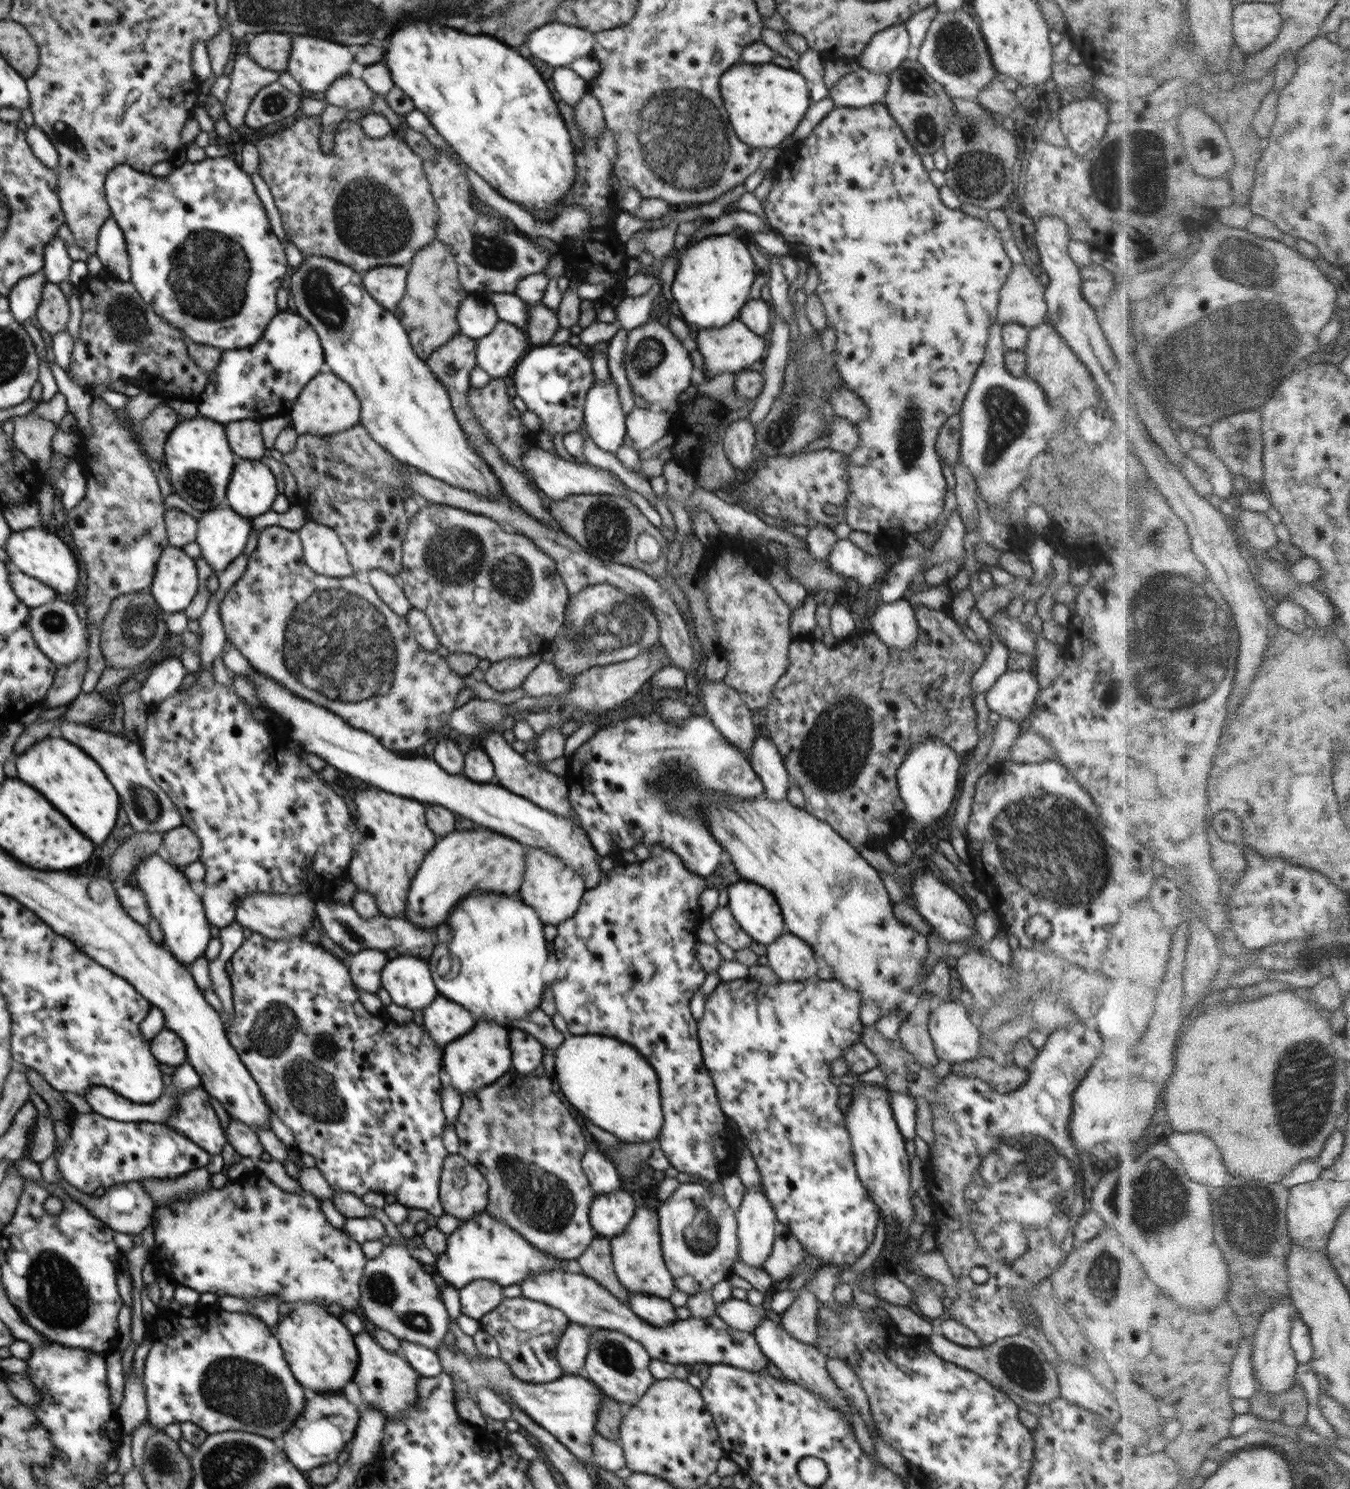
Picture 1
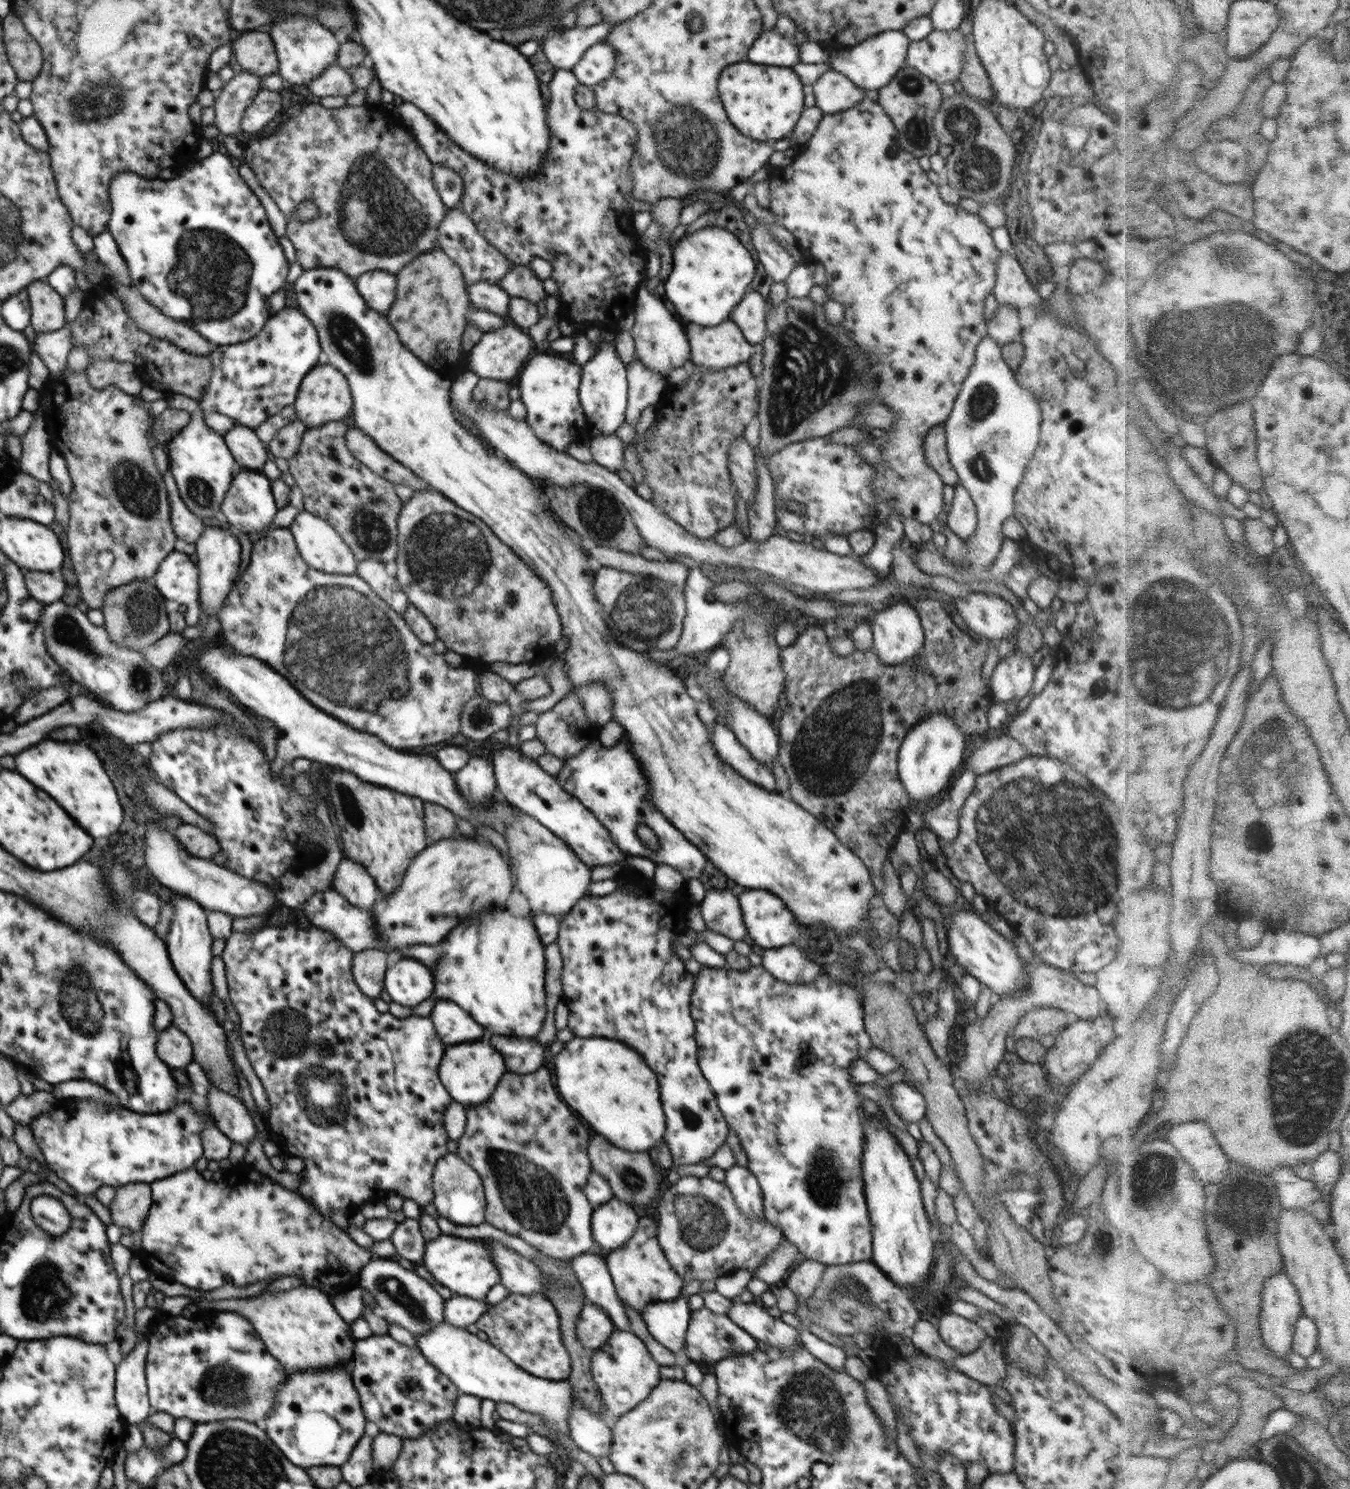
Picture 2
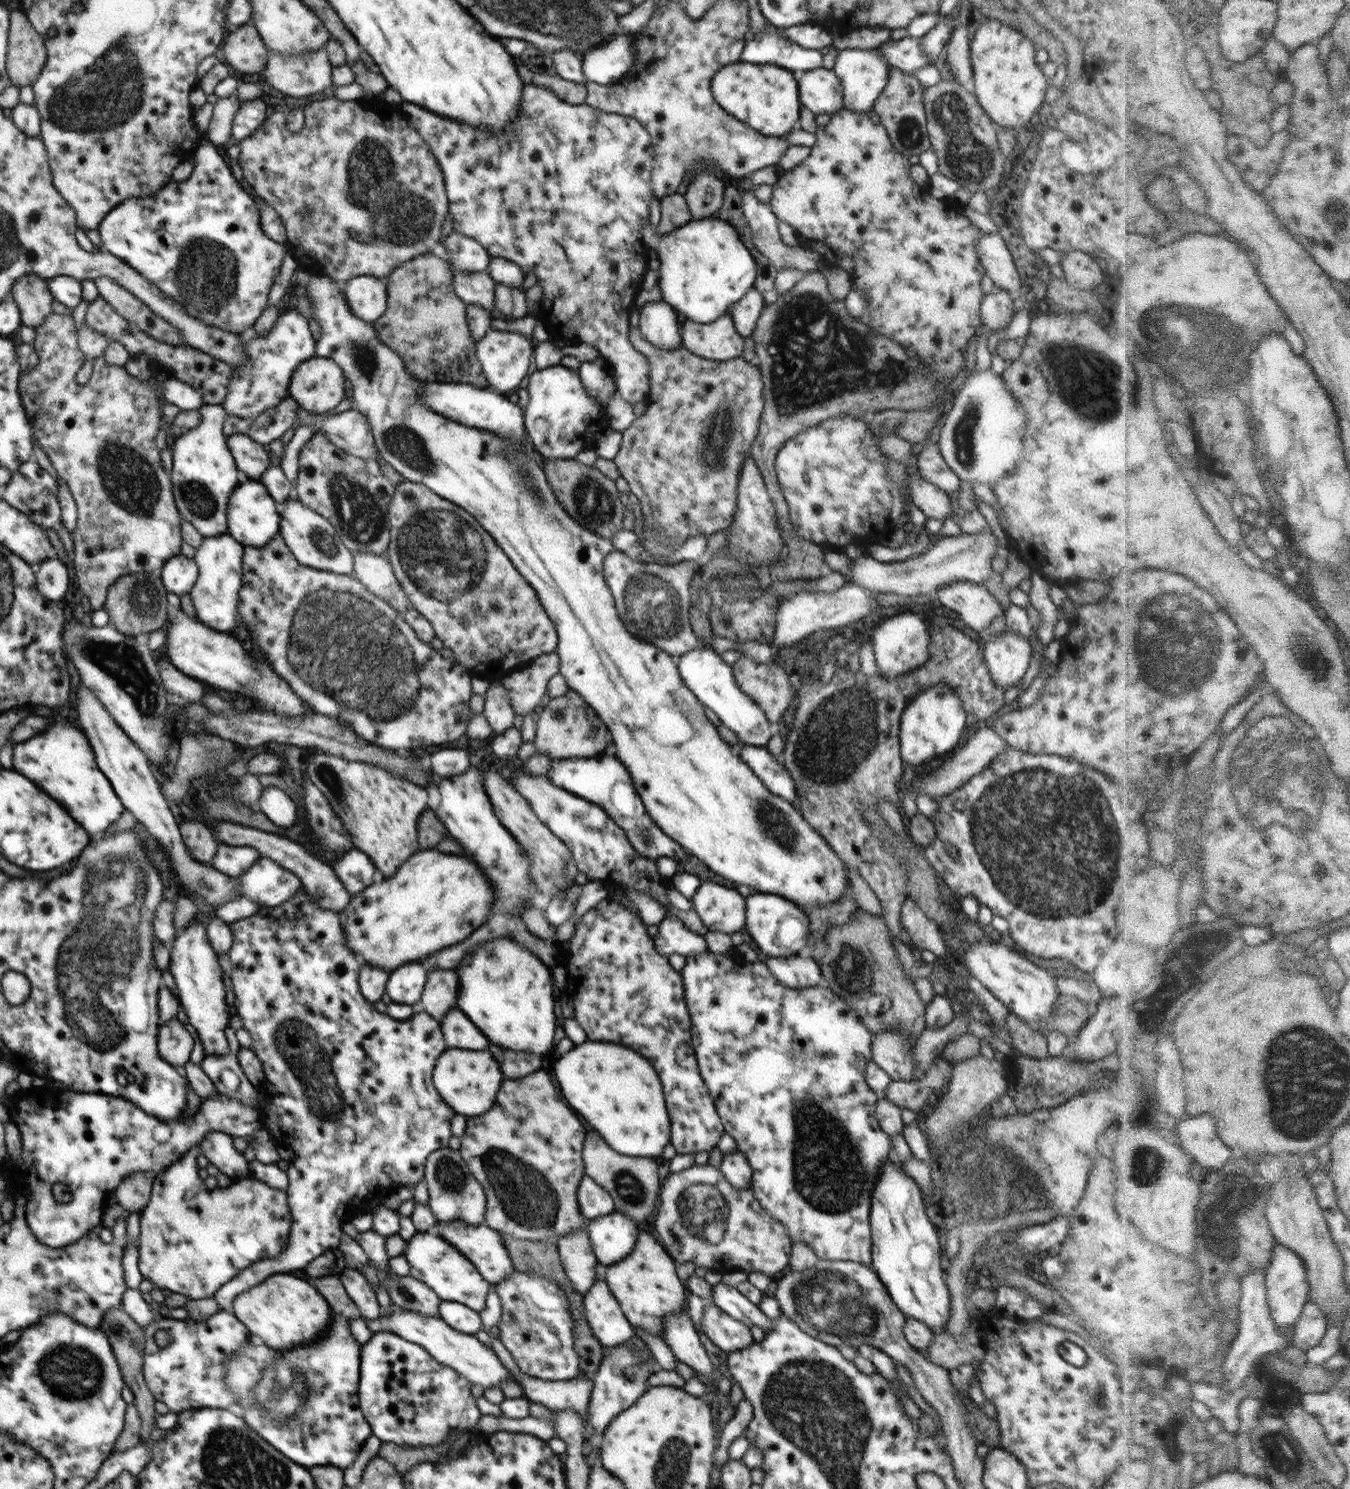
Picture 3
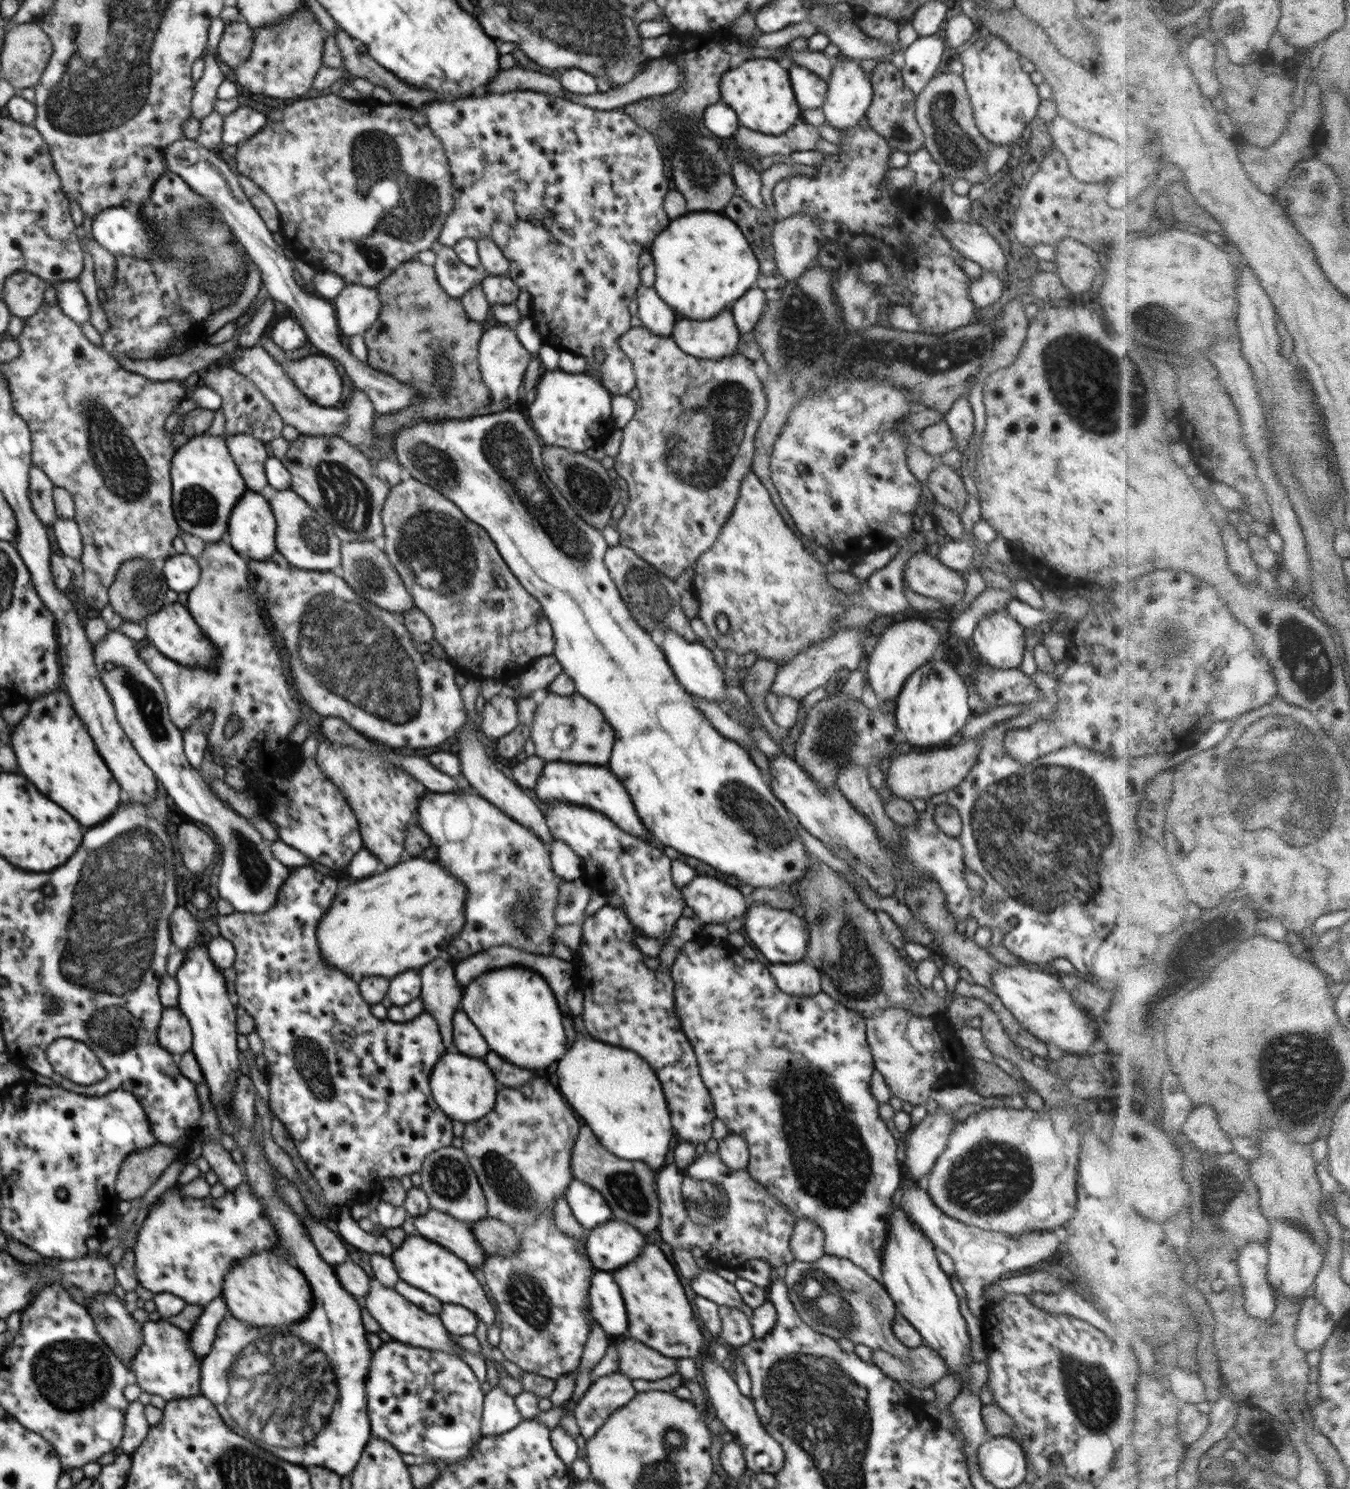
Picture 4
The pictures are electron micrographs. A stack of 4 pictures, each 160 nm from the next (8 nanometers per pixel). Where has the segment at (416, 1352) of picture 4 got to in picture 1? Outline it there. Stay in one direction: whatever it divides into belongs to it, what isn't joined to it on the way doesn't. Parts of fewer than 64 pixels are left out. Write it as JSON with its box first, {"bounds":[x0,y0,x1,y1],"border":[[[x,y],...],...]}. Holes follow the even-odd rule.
{"bounds":[354,1331,422,1419],"border":[[[366,1331],[354,1335],[354,1345],[359,1354],[358,1368],[354,1382],[358,1384],[364,1403],[368,1408],[380,1410],[384,1418],[398,1419],[414,1408],[417,1399],[417,1382],[422,1377],[410,1363],[398,1357],[395,1352],[382,1349]]]}

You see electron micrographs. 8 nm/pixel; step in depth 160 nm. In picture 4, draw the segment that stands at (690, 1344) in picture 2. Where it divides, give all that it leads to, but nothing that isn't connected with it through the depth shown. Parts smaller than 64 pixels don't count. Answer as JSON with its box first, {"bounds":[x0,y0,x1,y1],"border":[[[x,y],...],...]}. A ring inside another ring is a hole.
{"bounds":[719,1306,753,1348],"border":[[[719,1306],[720,1337],[734,1348],[747,1346],[753,1341],[752,1325],[740,1309]]]}

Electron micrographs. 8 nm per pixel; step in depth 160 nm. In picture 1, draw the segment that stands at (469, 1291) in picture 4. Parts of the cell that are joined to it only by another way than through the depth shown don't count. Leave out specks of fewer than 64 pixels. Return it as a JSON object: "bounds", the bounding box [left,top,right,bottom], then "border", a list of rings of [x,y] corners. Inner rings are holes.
{"bounds":[431,1210,560,1290],"border":[[[484,1210],[462,1222],[448,1235],[446,1250],[438,1255],[431,1270],[458,1290],[476,1280],[488,1280],[503,1288],[520,1285],[524,1279],[532,1277],[534,1272],[560,1270],[560,1264],[560,1259],[533,1247],[519,1232],[497,1221]]]}

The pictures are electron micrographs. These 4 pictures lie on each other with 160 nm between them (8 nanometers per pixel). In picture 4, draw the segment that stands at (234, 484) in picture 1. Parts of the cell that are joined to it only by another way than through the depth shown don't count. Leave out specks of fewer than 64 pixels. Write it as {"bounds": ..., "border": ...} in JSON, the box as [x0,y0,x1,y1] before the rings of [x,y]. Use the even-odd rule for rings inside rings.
{"bounds":[228,489,277,561],"border":[[[247,489],[234,505],[228,523],[228,538],[238,554],[247,559],[267,561],[277,550],[275,532],[277,522],[271,504],[261,493]]]}

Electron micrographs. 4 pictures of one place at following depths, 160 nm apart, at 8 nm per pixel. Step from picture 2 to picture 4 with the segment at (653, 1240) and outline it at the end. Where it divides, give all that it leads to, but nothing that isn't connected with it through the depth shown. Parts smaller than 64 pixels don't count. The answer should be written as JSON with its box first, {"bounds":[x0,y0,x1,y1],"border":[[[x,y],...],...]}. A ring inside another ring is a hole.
{"bounds":[610,1243,704,1359],"border":[[[646,1243],[632,1262],[610,1274],[622,1292],[628,1316],[627,1332],[632,1340],[674,1359],[692,1359],[700,1353],[704,1336],[694,1318],[686,1290],[662,1249]]]}

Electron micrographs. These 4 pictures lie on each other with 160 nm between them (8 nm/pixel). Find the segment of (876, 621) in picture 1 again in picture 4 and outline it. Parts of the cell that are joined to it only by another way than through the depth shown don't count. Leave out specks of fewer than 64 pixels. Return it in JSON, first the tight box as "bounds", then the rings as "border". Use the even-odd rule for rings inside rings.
{"bounds":[866,619,942,701],"border":[[[907,619],[894,622],[880,636],[880,641],[868,658],[866,680],[874,689],[880,701],[895,700],[900,694],[906,679],[919,667],[924,666],[934,656],[942,637],[928,622]]]}

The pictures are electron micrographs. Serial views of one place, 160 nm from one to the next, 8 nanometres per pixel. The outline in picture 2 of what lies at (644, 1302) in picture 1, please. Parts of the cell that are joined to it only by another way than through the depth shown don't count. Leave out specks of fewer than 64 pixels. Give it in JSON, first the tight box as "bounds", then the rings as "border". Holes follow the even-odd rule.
{"bounds":[642,1294,690,1358],"border":[[[682,1294],[672,1301],[648,1304],[642,1314],[652,1337],[678,1358],[681,1358],[686,1348],[686,1332],[690,1318],[689,1300]]]}

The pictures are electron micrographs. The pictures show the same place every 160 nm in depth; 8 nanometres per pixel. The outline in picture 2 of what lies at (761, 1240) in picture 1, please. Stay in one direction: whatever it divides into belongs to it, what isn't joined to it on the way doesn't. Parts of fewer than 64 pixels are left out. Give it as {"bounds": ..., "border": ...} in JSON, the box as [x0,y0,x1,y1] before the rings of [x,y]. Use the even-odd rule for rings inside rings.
{"bounds":[724,1165,765,1218],"border":[[[733,1165],[725,1171],[724,1184],[731,1190],[737,1207],[746,1218],[765,1218],[763,1194],[750,1169]]]}

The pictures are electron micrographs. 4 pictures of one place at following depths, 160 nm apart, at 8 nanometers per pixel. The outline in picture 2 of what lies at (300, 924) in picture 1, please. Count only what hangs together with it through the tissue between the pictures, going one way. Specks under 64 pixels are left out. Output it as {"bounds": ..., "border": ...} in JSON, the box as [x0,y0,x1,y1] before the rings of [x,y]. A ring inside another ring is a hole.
{"bounds":[145,822,282,918],"border":[[[161,822],[146,823],[145,866],[164,886],[199,902],[206,911],[220,911],[231,917],[246,918],[265,914],[269,918],[282,904],[276,893],[263,883],[240,876],[210,859],[192,857]]]}

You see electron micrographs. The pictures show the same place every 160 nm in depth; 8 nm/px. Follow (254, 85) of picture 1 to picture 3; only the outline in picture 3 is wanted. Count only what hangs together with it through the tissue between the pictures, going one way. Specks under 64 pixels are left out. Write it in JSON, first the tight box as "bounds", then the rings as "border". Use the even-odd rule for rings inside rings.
{"bounds":[206,92,241,145],"border":[[[236,92],[227,97],[218,97],[214,106],[209,127],[206,129],[207,138],[213,145],[224,144],[232,136],[233,120],[241,106],[241,100]]]}

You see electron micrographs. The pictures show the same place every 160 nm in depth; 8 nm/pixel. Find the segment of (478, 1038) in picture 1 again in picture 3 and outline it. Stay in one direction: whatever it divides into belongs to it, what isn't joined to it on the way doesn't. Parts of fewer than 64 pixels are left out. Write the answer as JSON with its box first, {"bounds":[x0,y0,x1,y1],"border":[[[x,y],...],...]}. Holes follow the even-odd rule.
{"bounds":[433,1049,502,1117],"border":[[[446,1049],[436,1061],[433,1083],[438,1094],[452,1107],[455,1113],[471,1117],[488,1112],[497,1099],[502,1082],[498,1062],[488,1050]]]}

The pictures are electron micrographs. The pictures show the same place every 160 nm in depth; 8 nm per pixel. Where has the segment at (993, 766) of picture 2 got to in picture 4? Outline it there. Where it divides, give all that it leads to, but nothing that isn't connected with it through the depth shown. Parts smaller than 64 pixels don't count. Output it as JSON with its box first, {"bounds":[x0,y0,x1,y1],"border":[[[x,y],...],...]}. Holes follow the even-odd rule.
{"bounds":[883,737,981,801],"border":[[[978,737],[964,741],[954,748],[937,748],[926,752],[909,751],[896,758],[888,759],[883,765],[886,774],[886,786],[896,797],[913,801],[931,798],[958,787],[968,776],[970,769],[977,763],[981,751]]]}

